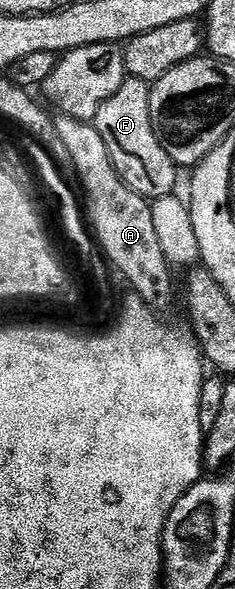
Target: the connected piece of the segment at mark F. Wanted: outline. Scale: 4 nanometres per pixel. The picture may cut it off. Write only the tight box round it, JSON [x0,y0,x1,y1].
[94,76,175,200]

